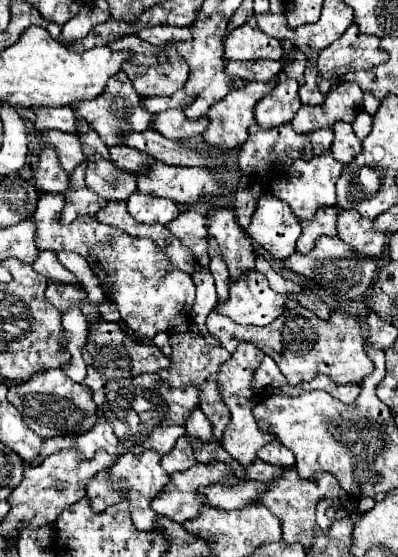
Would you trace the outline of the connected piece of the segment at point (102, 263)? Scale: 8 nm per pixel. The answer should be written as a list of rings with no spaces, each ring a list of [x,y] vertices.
[[[40,194],[34,212],[38,250],[76,252],[88,260],[100,280],[104,294],[118,304],[122,322],[136,334],[136,338],[152,340],[158,332],[168,332],[186,322],[194,304],[196,286],[190,274],[174,268],[170,260],[156,250],[150,238],[134,238],[126,232],[100,224],[92,216],[82,216],[72,224],[62,224],[60,210],[64,202],[58,194]]]

